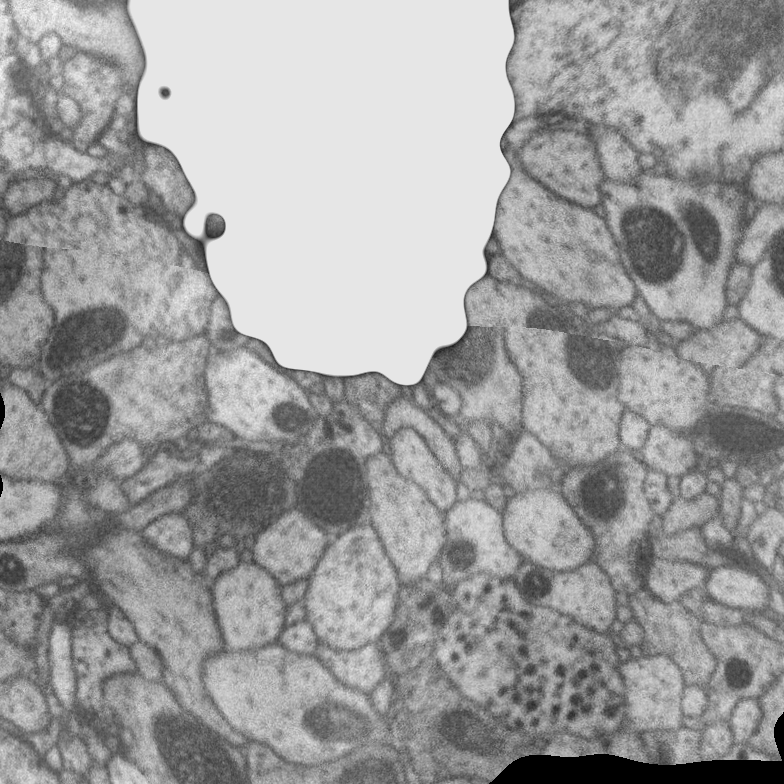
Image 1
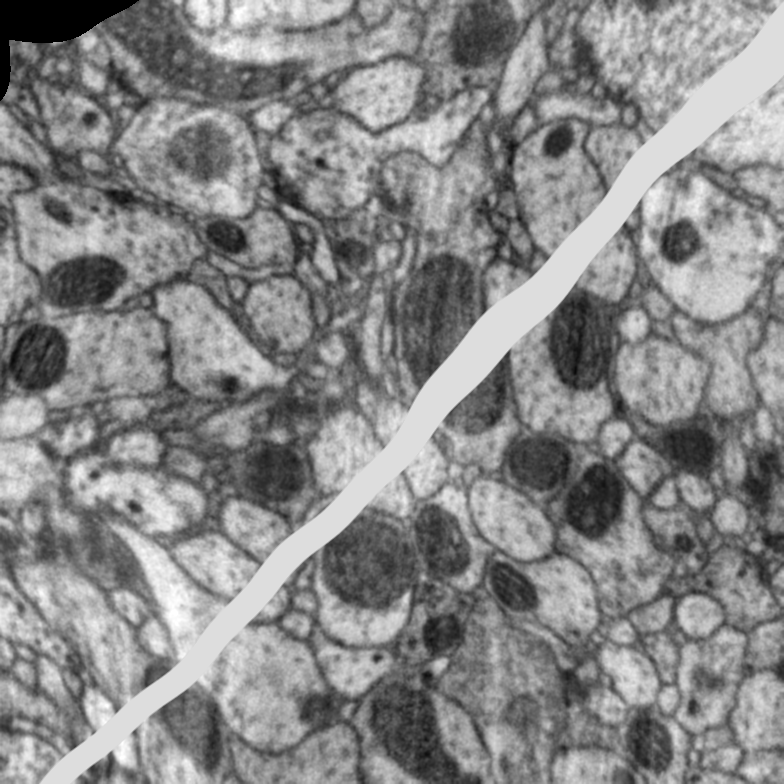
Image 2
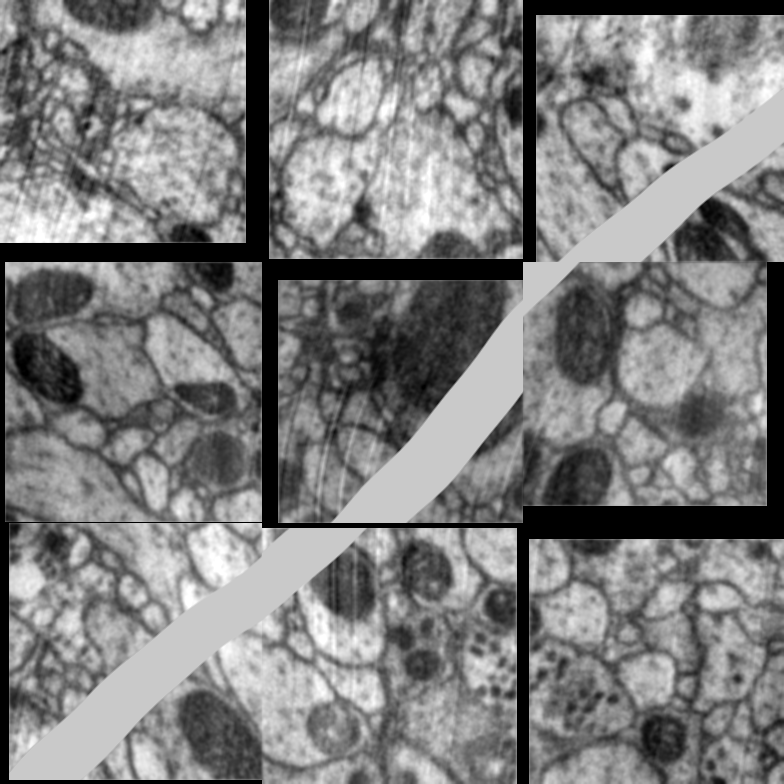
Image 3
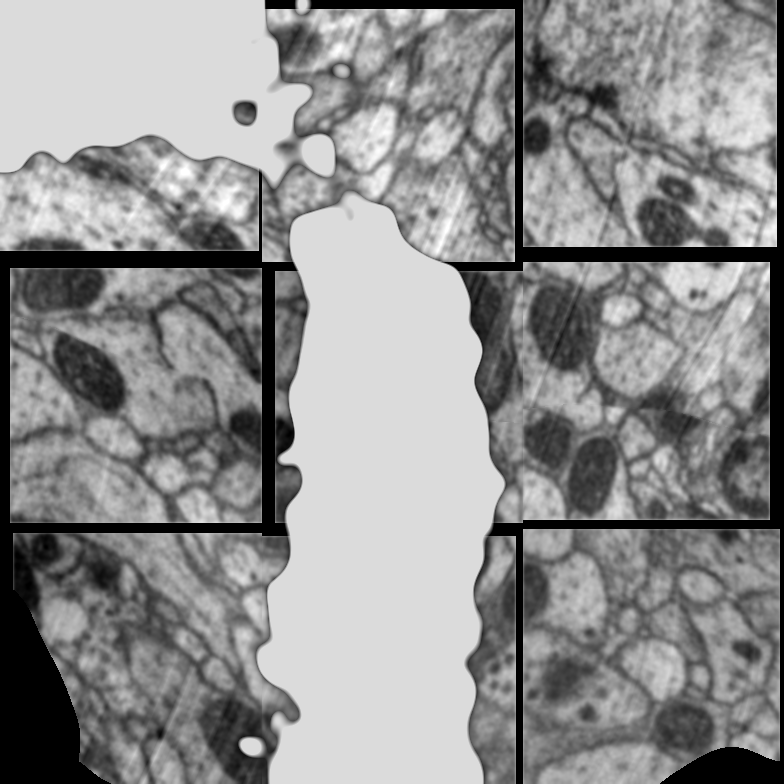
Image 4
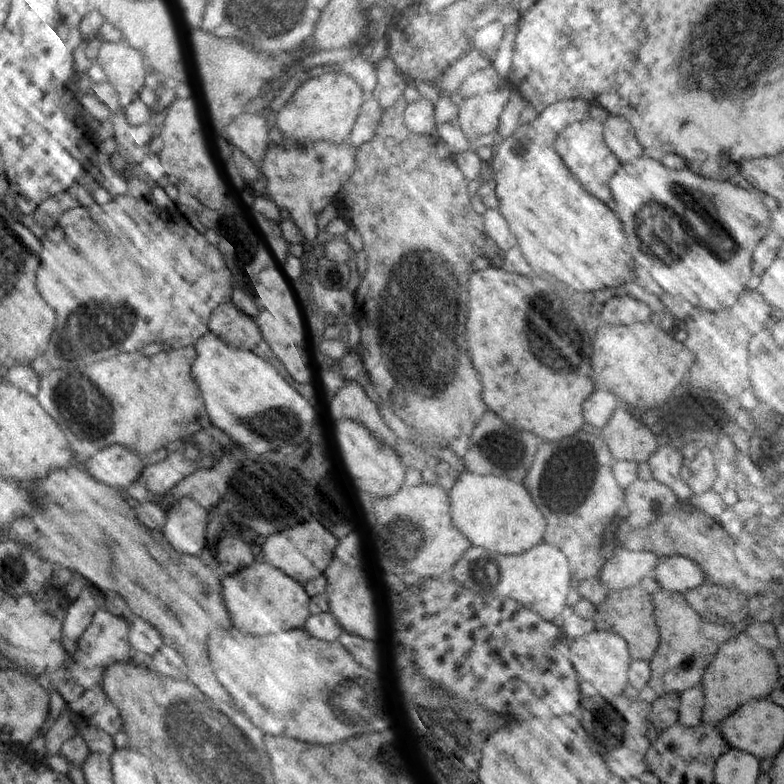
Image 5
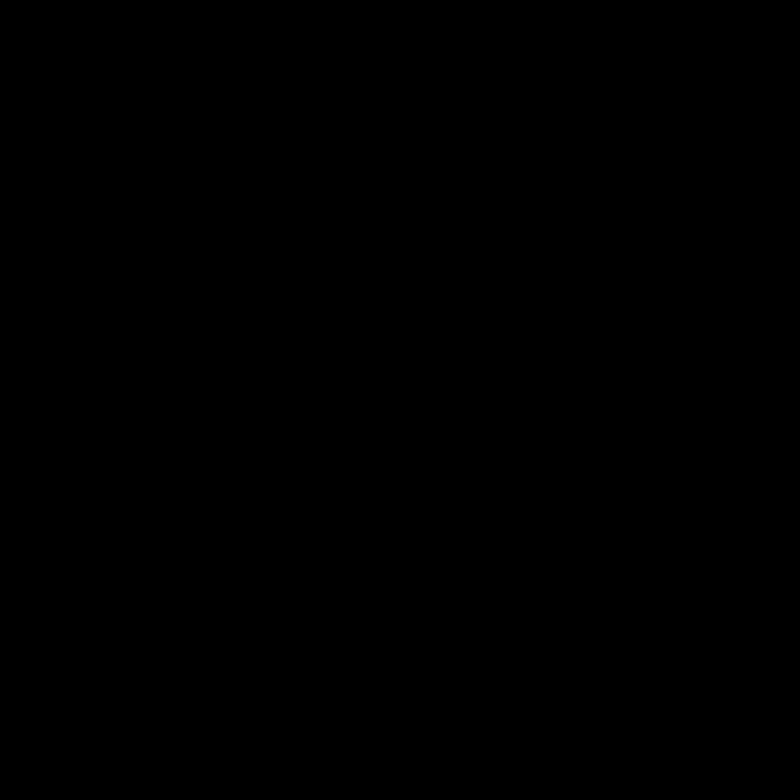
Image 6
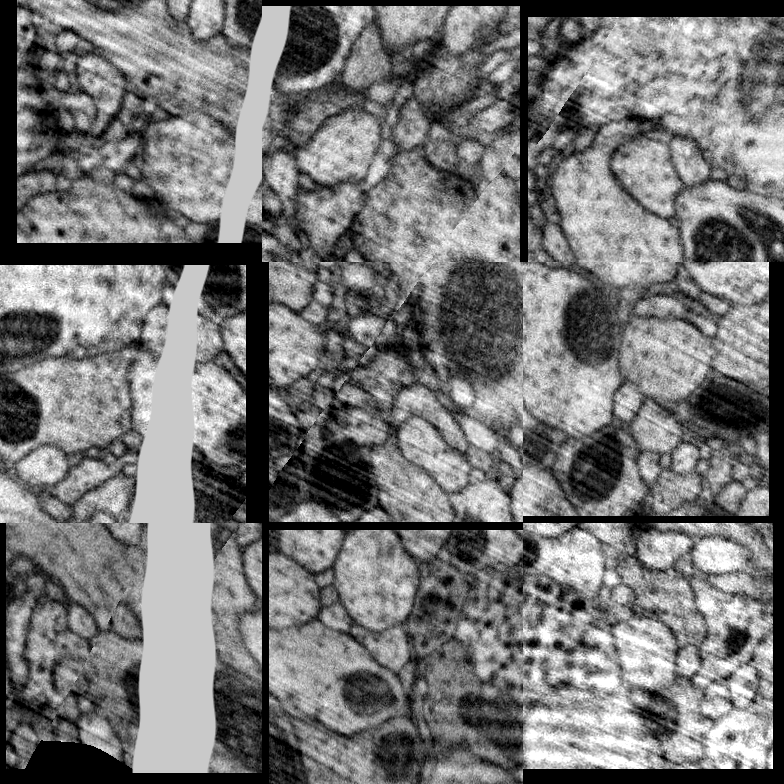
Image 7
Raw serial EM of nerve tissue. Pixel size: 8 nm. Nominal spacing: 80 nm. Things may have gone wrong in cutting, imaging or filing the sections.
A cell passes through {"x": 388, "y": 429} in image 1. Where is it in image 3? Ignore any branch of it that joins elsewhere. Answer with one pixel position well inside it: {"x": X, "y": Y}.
{"x": 360, "y": 412}

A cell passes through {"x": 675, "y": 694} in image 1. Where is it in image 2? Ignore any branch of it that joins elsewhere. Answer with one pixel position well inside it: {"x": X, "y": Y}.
{"x": 634, "y": 675}

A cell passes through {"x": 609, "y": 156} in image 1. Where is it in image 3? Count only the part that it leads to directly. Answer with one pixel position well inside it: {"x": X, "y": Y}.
{"x": 619, "y": 113}

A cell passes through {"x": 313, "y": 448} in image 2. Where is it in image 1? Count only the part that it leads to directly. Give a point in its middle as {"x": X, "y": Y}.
{"x": 414, "y": 532}

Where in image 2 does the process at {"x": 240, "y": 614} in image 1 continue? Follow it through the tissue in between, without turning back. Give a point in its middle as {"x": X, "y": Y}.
{"x": 214, "y": 563}

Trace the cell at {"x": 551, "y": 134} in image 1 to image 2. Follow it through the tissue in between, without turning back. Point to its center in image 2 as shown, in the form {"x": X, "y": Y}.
{"x": 615, "y": 151}

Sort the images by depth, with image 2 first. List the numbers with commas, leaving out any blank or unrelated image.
2, 4, 3, 5, 7, 1

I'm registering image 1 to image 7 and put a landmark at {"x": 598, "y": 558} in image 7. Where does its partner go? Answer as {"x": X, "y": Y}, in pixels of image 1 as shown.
{"x": 608, "y": 592}

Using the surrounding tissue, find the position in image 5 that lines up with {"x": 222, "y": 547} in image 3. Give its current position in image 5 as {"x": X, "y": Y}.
{"x": 266, "y": 587}

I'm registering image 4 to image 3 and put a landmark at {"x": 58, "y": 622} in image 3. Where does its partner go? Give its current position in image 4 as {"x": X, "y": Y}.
{"x": 103, "y": 670}

